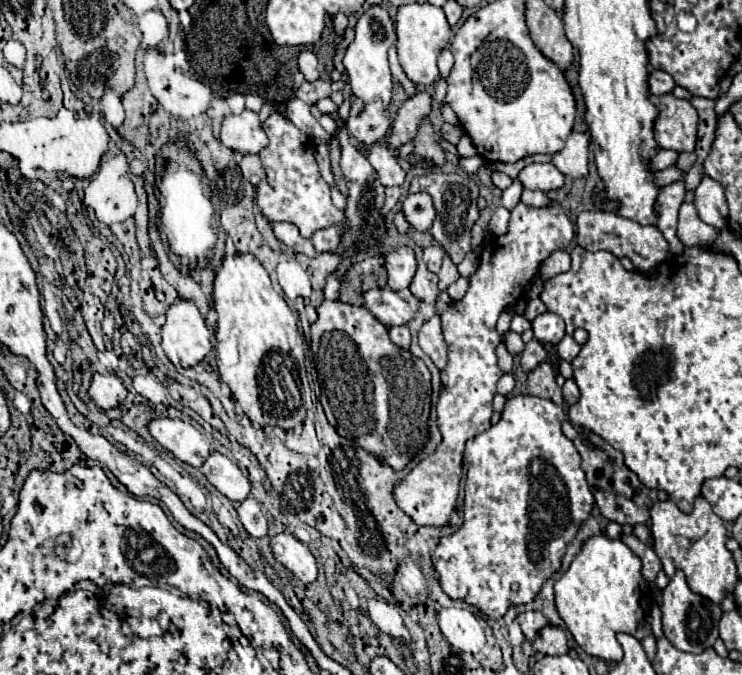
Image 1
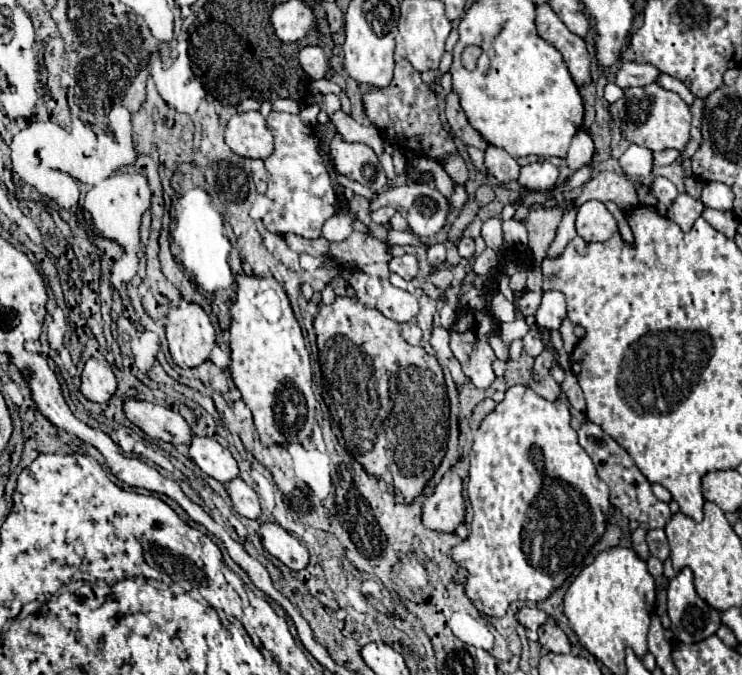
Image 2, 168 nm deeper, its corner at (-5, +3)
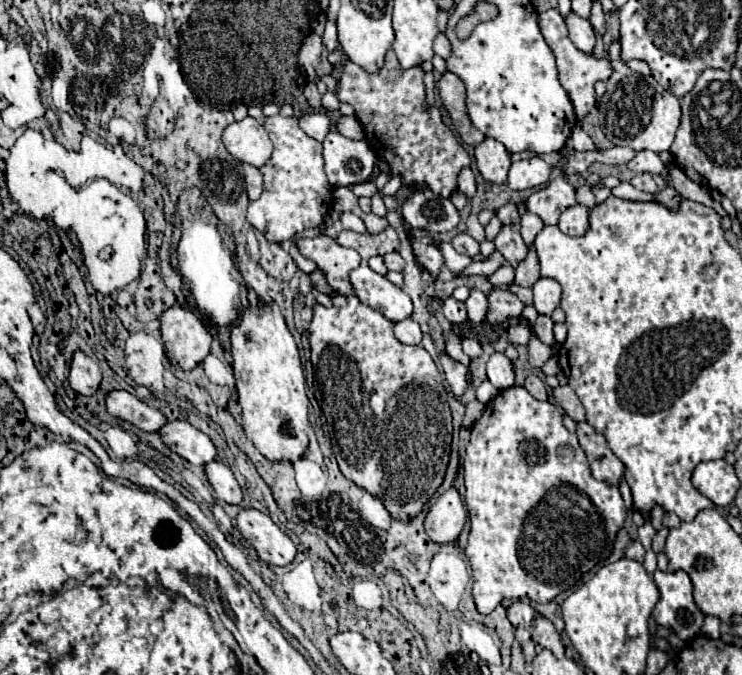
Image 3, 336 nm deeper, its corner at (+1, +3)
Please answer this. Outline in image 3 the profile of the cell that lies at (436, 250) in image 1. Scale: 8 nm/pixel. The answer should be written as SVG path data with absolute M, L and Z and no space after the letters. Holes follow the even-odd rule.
M426 247L426 251L424 251L422 255L418 255L416 259L418 259L418 263L422 263L422 265L424 265L424 269L428 269L434 277L438 275L440 265L444 263L442 253L438 251L438 247Z

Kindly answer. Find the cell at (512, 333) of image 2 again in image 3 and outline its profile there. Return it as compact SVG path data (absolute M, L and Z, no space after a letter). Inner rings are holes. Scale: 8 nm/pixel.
M492 353L486 371L488 371L488 381L496 389L502 391L514 385L514 369L512 369L510 359L504 353Z

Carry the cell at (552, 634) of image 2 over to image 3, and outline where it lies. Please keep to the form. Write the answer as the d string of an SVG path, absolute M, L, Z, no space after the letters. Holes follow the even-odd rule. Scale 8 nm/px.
M536 615L530 633L532 633L532 639L534 639L536 645L540 645L544 649L550 649L558 659L564 657L564 647L560 643L560 635L558 635L554 625L546 617Z

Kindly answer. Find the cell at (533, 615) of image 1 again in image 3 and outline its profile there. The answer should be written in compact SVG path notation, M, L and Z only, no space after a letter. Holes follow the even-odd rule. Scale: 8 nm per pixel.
M516 601L510 609L508 609L508 619L514 627L528 627L534 619L534 609L522 601Z

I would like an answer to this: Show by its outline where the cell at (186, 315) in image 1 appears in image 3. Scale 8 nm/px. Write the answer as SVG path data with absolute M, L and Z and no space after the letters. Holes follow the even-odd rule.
M178 303L162 313L160 325L162 341L170 359L174 359L184 371L194 369L210 353L212 335L192 311Z

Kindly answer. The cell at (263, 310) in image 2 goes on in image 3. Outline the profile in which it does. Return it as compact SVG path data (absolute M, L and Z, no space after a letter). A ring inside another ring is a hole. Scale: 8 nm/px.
M272 301L272 303L258 303L256 307L246 307L238 323L232 325L230 339L232 339L232 367L236 377L238 403L242 407L242 427L248 439L270 461L300 459L308 447L308 429L310 429L308 403L310 401L306 395L306 381L304 381L298 347L288 325L284 323L284 317L278 305Z

